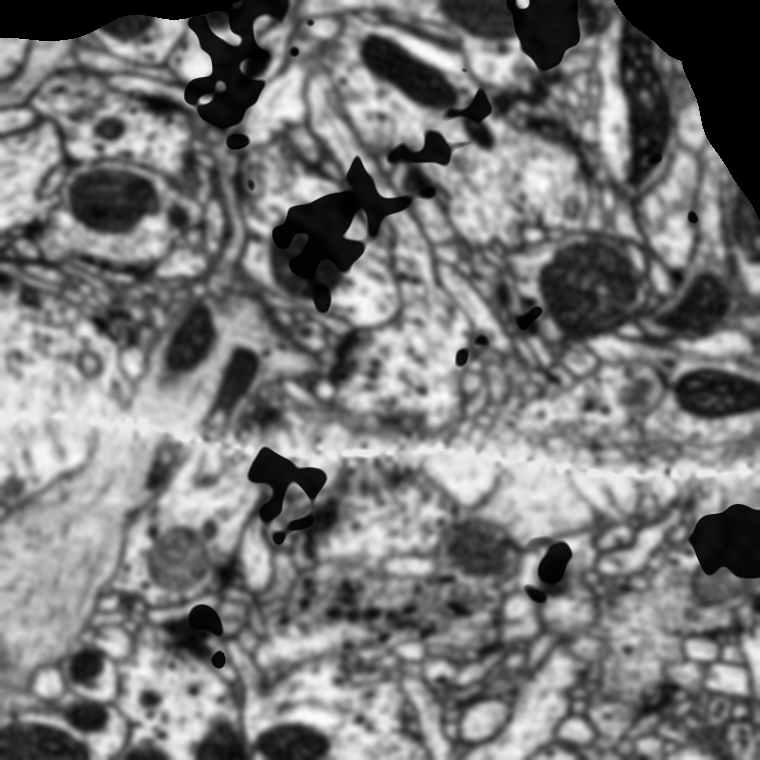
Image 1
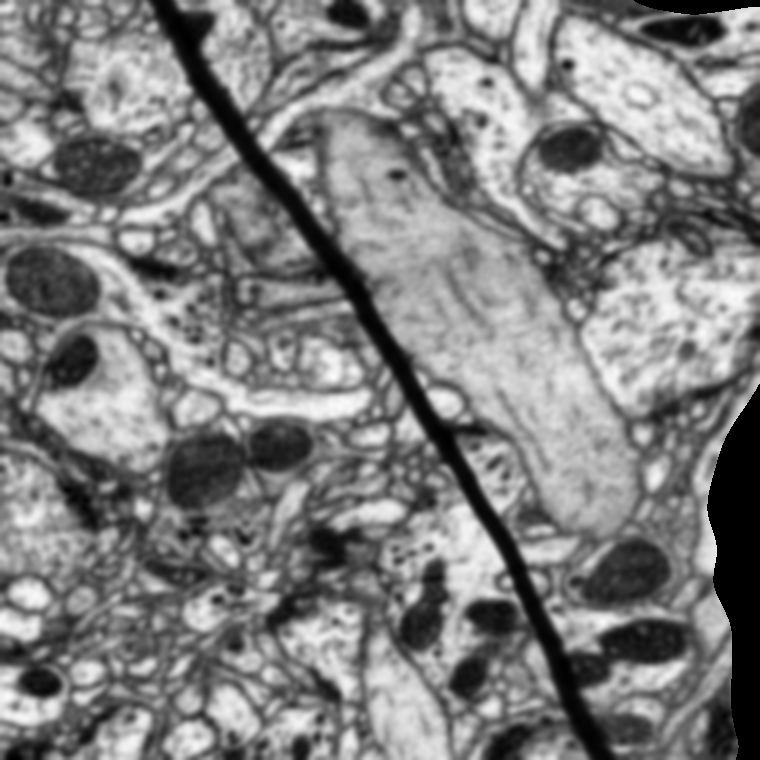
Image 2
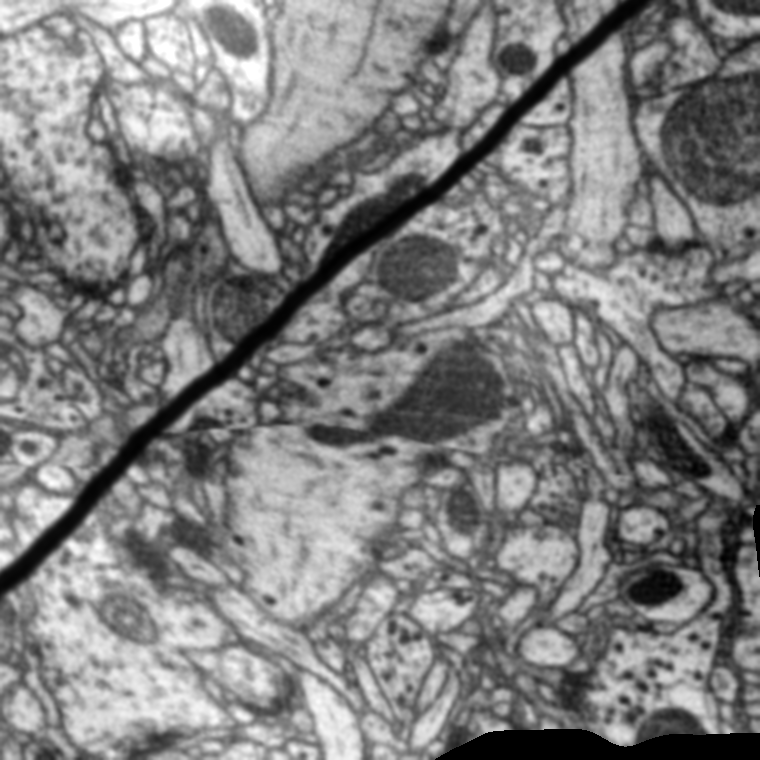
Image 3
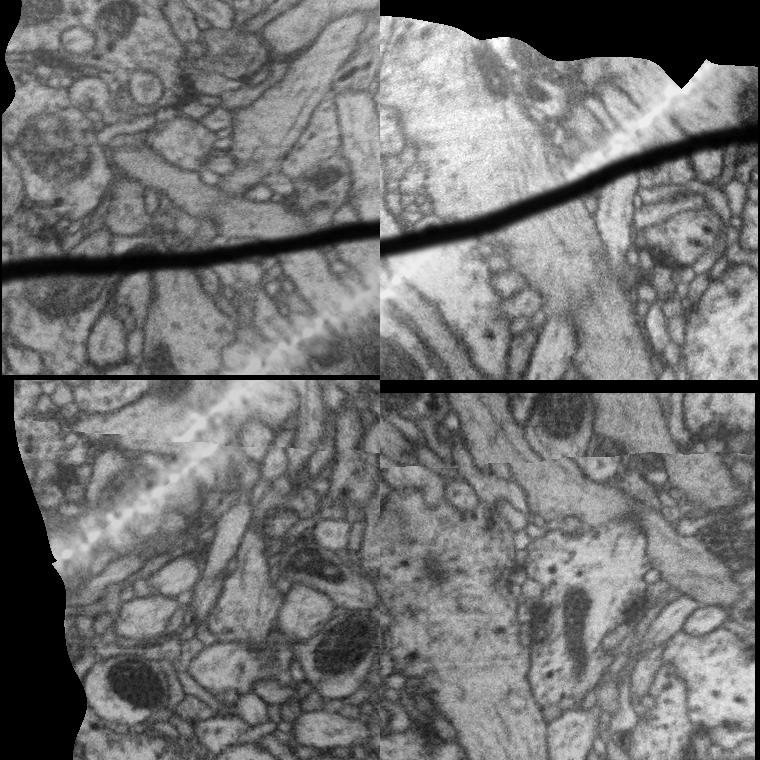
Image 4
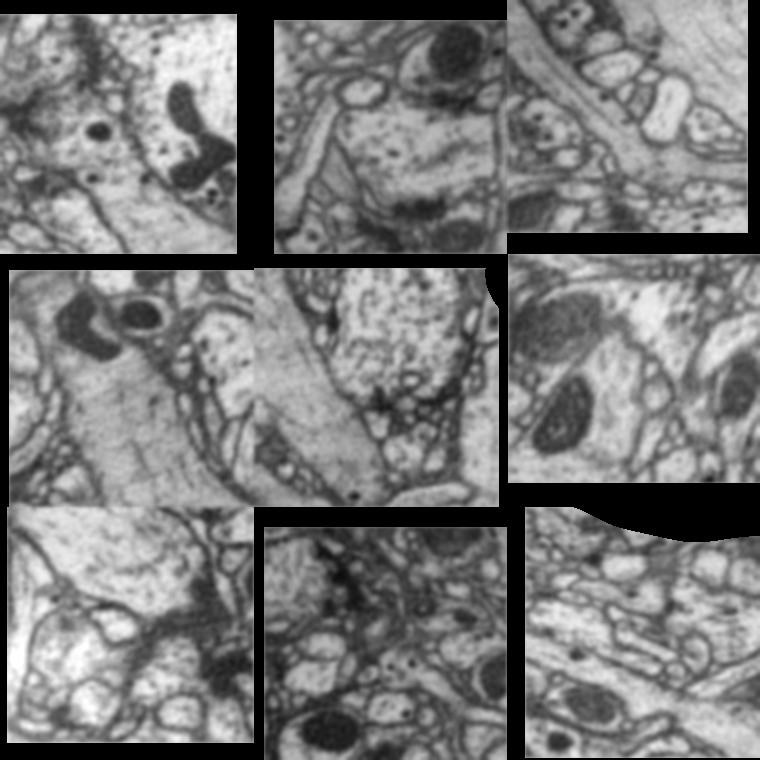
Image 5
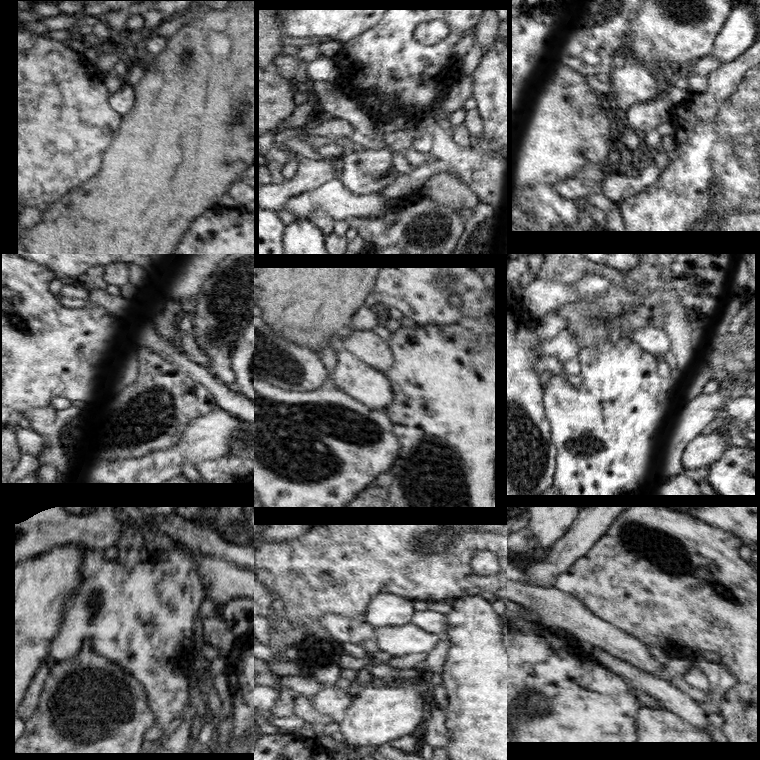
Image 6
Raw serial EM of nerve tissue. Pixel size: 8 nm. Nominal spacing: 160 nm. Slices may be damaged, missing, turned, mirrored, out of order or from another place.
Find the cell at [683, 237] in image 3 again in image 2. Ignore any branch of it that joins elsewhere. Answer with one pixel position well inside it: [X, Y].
[15, 345]

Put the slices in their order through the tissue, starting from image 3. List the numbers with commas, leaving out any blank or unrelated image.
3, 4, 5, 2, 6, 1

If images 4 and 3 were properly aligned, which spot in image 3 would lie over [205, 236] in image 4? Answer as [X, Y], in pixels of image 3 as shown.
[592, 78]

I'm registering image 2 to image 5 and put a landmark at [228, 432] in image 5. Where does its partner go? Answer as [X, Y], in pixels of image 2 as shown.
[480, 169]

